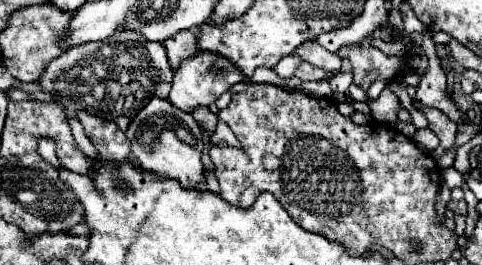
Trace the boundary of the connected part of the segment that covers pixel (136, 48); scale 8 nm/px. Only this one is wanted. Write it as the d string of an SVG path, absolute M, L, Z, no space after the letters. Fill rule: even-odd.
M118 30L104 42L88 42L54 58L48 62L38 82L42 84L42 90L48 92L54 102L64 106L68 112L82 110L110 120L120 130L126 130L148 100L154 96L168 96L172 70L162 44L148 42L140 32L134 30ZM114 74L118 74L118 80L112 84Z

